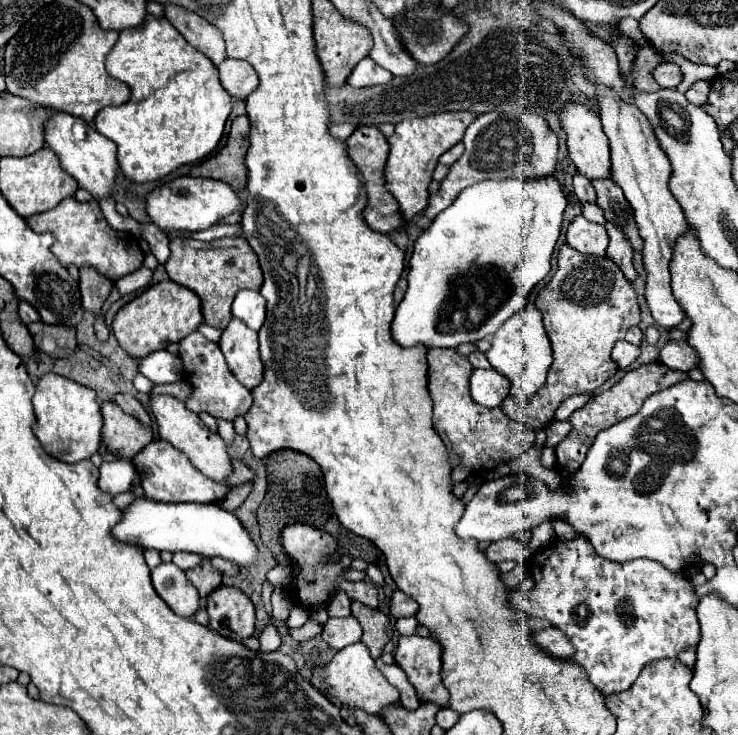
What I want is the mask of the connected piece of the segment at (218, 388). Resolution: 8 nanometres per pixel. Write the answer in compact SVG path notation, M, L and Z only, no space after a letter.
M191 332L179 342L179 356L183 358L183 378L193 388L189 400L185 402L191 412L207 412L215 418L233 422L237 416L243 416L251 408L251 392L229 372L225 356L215 342L209 342L201 332Z

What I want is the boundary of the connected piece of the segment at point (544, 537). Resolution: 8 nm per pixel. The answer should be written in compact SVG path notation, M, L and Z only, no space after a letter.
M545 522L545 524L539 524L535 530L533 530L533 538L531 542L527 544L527 548L531 552L539 550L539 548L547 548L547 544L551 544L555 540L555 532L553 532L553 526L551 522Z

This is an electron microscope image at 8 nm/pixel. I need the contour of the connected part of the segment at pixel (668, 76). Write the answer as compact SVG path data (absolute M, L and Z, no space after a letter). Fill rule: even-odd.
M661 62L655 70L653 70L653 78L661 88L675 88L681 84L683 74L681 68L673 62Z

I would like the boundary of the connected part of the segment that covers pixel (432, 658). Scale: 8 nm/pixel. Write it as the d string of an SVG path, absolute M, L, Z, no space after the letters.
M401 636L395 662L405 670L409 682L413 684L419 702L433 702L441 708L449 706L449 692L441 682L441 646L433 638Z

